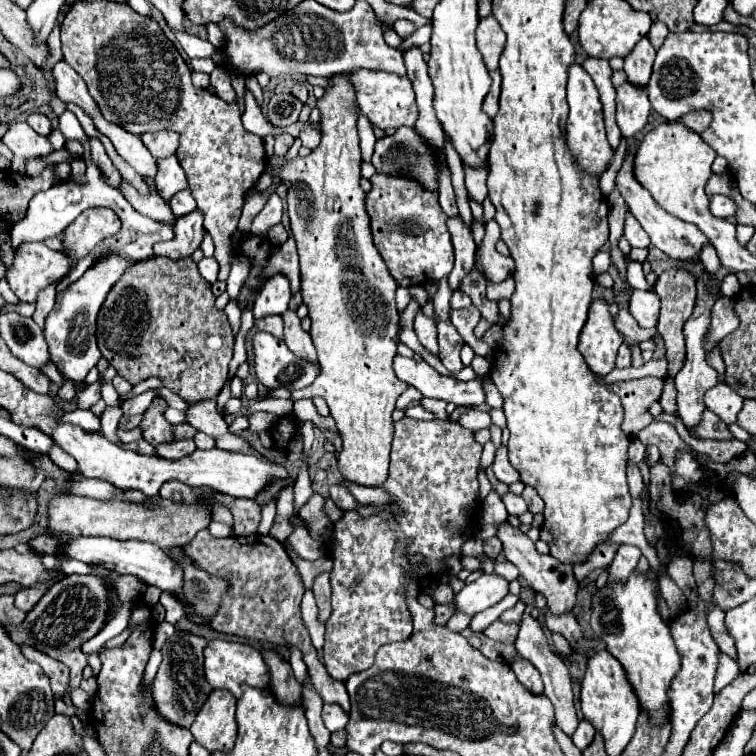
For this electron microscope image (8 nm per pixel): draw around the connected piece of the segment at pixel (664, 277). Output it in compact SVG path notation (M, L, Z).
M668 268L658 276L658 282L654 284L654 290L658 292L658 296L662 298L662 310L660 310L660 322L658 322L658 330L660 336L664 338L666 344L666 360L668 360L668 376L676 376L682 366L684 366L684 358L686 358L686 350L684 350L684 336L682 336L682 326L684 322L690 318L692 314L692 306L694 306L694 298L696 298L696 278L690 270L686 268Z

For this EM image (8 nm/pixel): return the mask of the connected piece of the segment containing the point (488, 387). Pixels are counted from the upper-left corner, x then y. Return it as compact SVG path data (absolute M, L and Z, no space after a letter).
M484 379L482 384L486 392L486 404L491 408L502 408L504 400L494 383L490 379Z

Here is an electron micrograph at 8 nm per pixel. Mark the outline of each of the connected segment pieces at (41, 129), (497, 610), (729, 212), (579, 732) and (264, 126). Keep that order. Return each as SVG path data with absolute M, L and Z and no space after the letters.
M32 112L30 116L28 116L28 120L26 120L38 134L42 134L42 136L48 136L50 134L50 120L48 120L48 116L46 114L42 114L42 112Z
M508 594L504 600L500 600L500 602L494 604L492 608L488 608L488 610L476 614L476 616L472 618L472 622L470 622L470 630L472 630L472 632L482 632L482 630L488 628L494 620L498 620L498 616L500 616L504 610L512 608L516 602L518 602L518 596Z
M720 194L720 196L712 196L710 210L718 218L732 218L738 212L738 204L732 198L726 198Z
M580 720L580 726L576 728L572 740L574 740L574 744L576 744L580 750L584 750L584 748L594 740L594 732L596 732L596 730L594 730L594 726L592 726L590 722Z
M246 92L246 108L244 108L244 114L242 114L242 122L244 122L244 128L248 132L252 132L252 134L256 134L260 138L266 138L268 134L280 134L282 132L280 128L272 126L264 118L260 106L256 104L256 100L254 100L254 96L250 92Z

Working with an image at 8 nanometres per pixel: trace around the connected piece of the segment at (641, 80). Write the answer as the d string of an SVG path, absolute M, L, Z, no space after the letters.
M644 36L634 46L634 50L624 58L624 72L628 74L628 82L638 84L638 86L648 84L654 56L656 56L656 48L652 46L652 42L648 42L648 36Z

